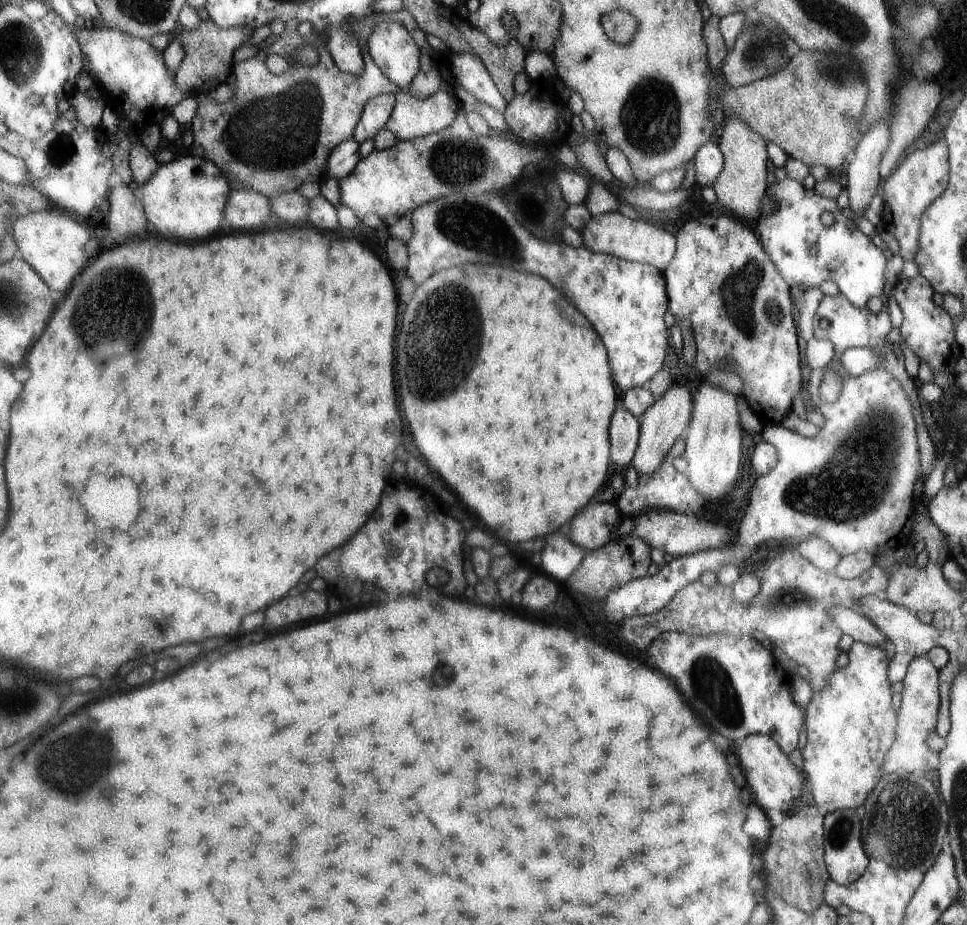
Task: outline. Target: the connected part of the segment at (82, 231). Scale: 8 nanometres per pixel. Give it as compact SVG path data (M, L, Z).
M53 208L47 212L31 212L27 216L15 218L9 222L9 234L13 242L17 244L19 252L17 256L25 260L35 272L57 292L67 292L73 284L73 280L81 274L81 270L87 266L87 252L85 246L91 240L91 234L85 226L81 226L77 220L59 214L61 210Z

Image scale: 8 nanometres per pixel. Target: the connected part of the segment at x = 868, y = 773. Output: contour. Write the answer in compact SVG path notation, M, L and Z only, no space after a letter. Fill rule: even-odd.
M853 642L849 652L849 664L841 670L835 670L829 676L829 686L825 692L813 694L813 700L805 708L805 732L807 742L801 748L803 756L803 774L809 784L811 802L815 808L825 816L837 810L855 810L859 808L869 792L873 790L875 782L879 780L879 770L883 766L885 752L893 744L893 732L897 724L897 712L891 710L891 680L889 680L889 658L891 650L875 648L867 644Z

